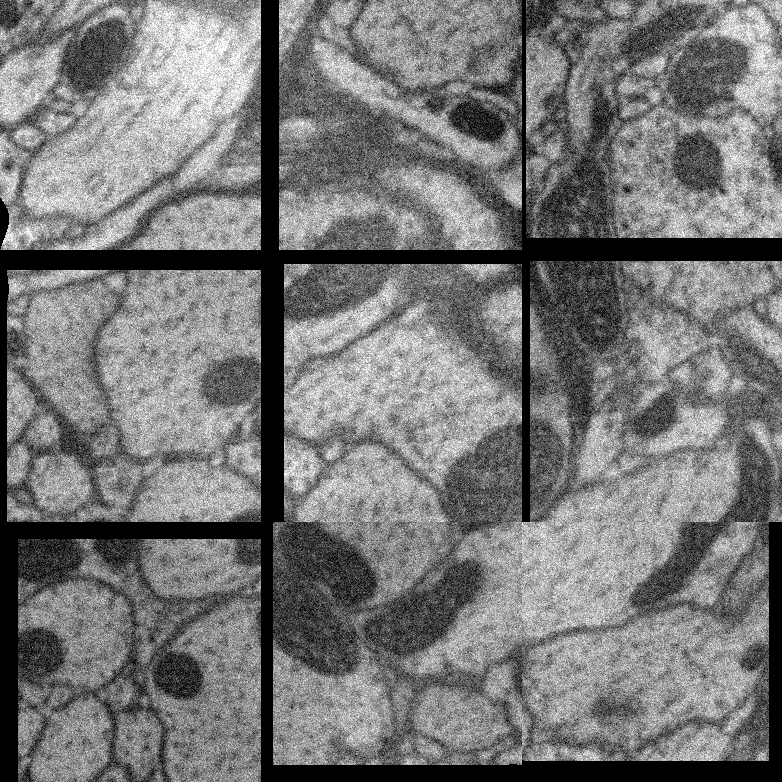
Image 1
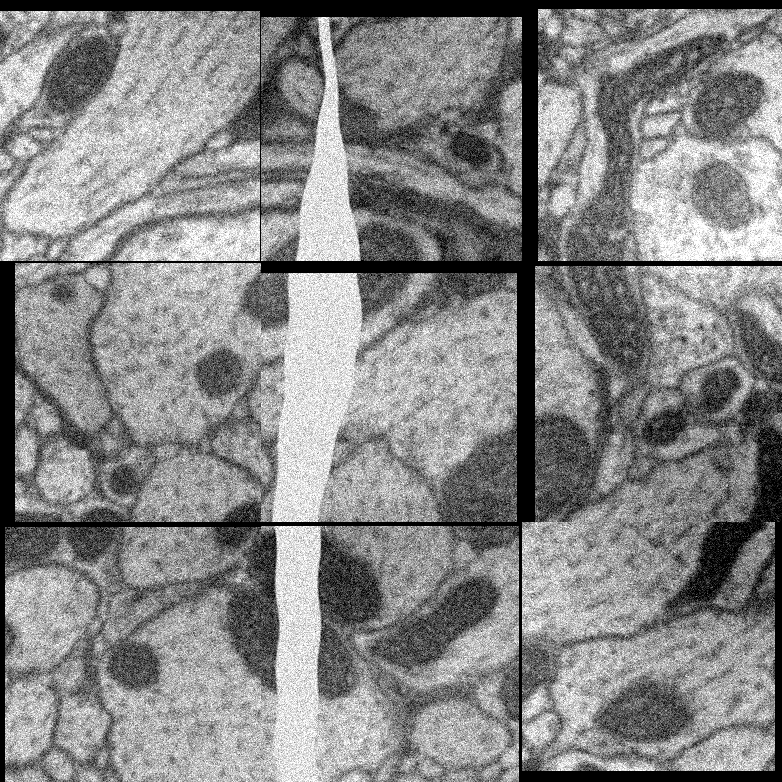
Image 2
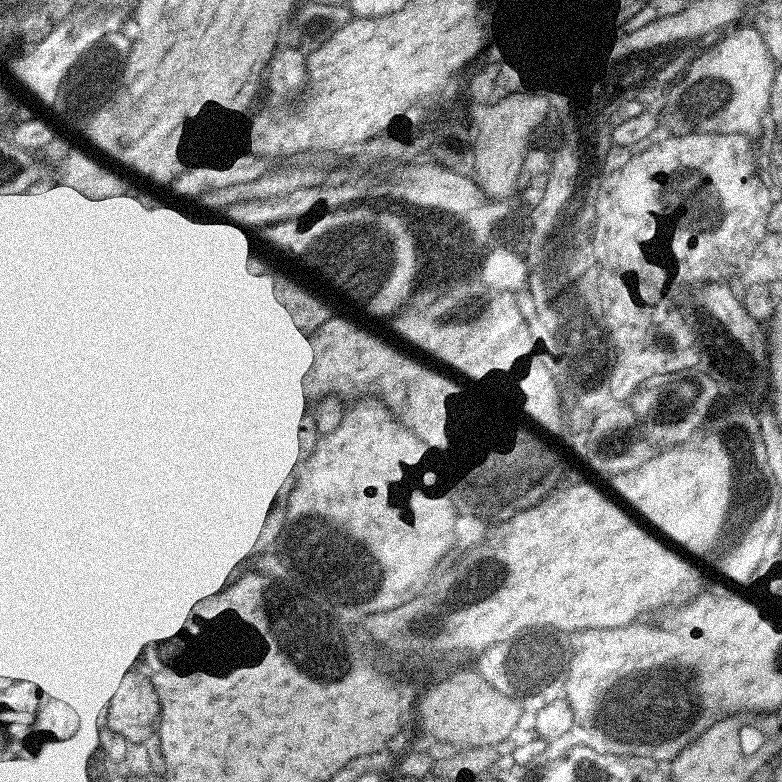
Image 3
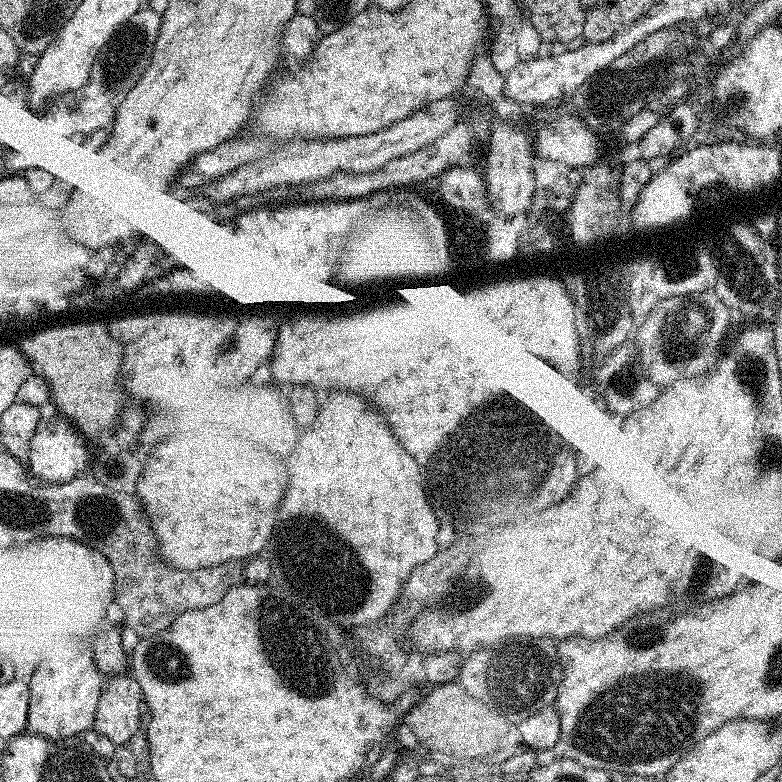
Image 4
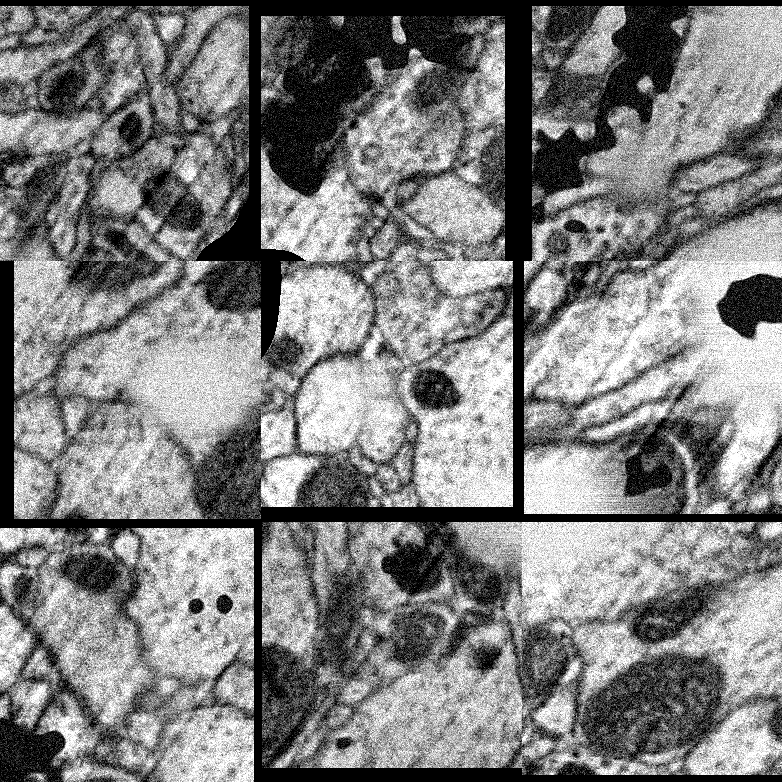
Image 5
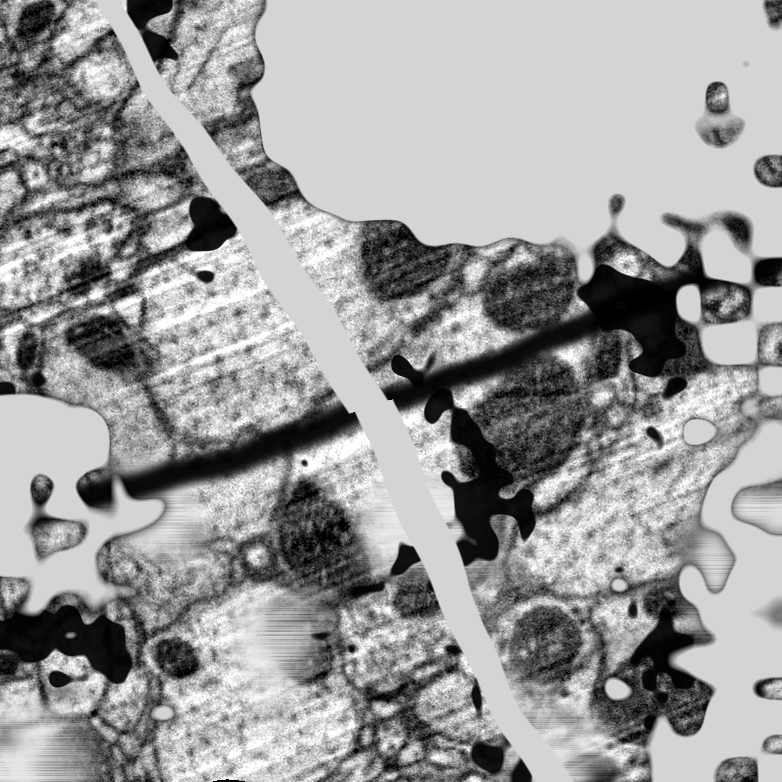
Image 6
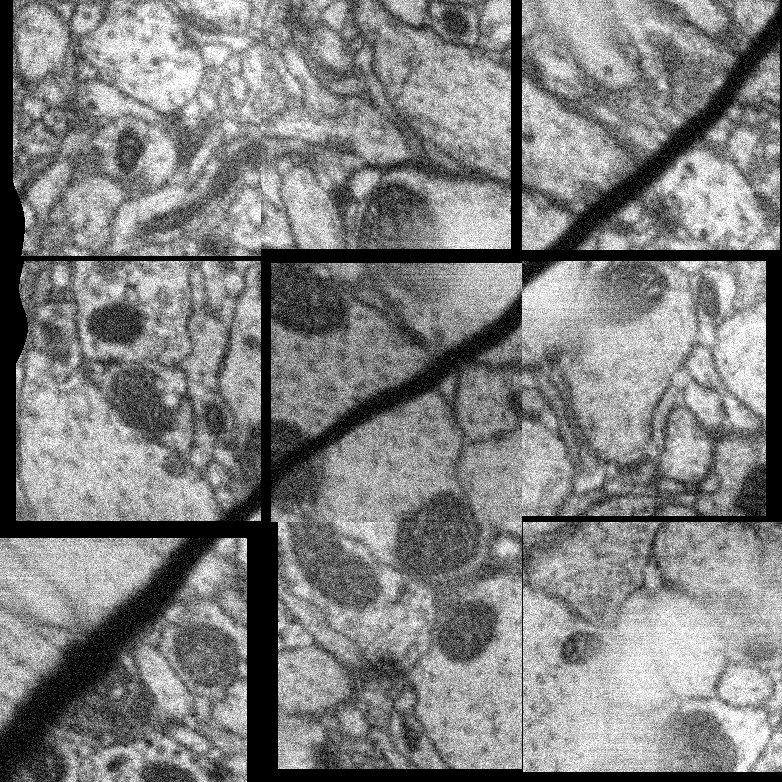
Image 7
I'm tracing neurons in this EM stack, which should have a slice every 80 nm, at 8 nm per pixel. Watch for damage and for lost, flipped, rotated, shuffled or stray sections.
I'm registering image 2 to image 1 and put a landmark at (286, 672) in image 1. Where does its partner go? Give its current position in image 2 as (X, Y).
(254, 695)

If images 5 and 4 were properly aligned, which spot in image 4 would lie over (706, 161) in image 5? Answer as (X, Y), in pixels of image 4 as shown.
(188, 158)

